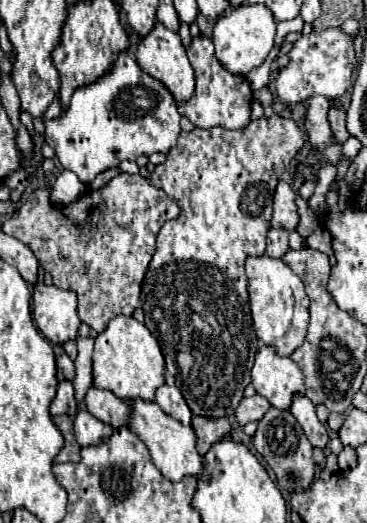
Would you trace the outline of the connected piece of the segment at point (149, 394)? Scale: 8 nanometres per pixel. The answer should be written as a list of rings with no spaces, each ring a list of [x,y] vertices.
[[[116,316],[106,330],[96,336],[92,356],[92,384],[100,390],[110,390],[120,400],[154,400],[156,388],[164,384],[164,356],[160,344],[150,330],[132,316]]]

